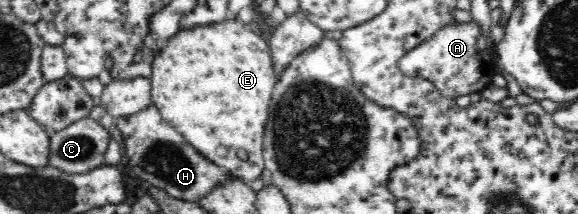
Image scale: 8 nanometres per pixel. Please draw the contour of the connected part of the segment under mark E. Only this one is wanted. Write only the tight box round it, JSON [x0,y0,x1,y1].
[150,19,278,183]

